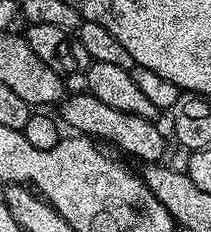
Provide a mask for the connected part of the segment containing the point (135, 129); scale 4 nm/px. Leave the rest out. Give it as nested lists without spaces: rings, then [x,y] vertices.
[[[86,93],[70,95],[68,94],[62,100],[58,108],[60,111],[57,112],[64,128],[72,127],[75,130],[72,132],[102,141],[104,144],[112,143],[117,150],[124,151],[125,154],[132,155],[135,159],[140,159],[140,164],[143,165],[158,163],[164,158],[162,155],[167,151],[167,143],[163,140],[162,133],[159,132],[158,122],[145,117],[133,117],[133,113],[121,113],[121,109],[113,109],[110,105],[97,101],[97,97]]]

